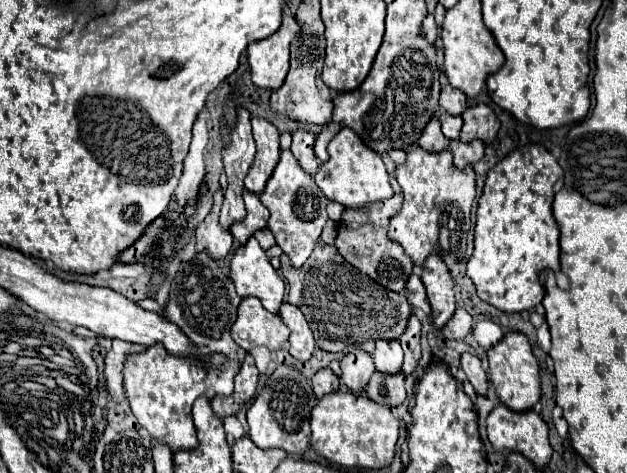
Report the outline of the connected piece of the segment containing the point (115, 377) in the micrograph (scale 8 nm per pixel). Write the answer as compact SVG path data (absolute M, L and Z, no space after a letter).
M115 339L113 347L105 353L105 389L111 395L115 403L125 401L125 391L123 391L123 365L127 357L141 353L145 347L135 345L135 343L125 343Z

